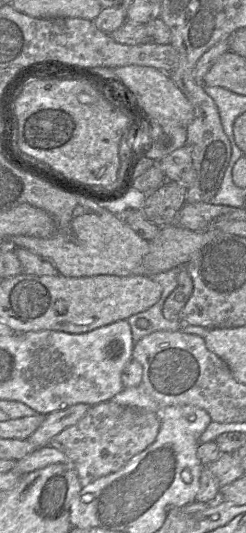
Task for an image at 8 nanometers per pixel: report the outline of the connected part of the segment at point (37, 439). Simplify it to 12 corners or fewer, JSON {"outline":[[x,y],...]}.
{"outline":[[80,403],[45,415],[27,440],[36,448],[76,424],[89,408]]}

